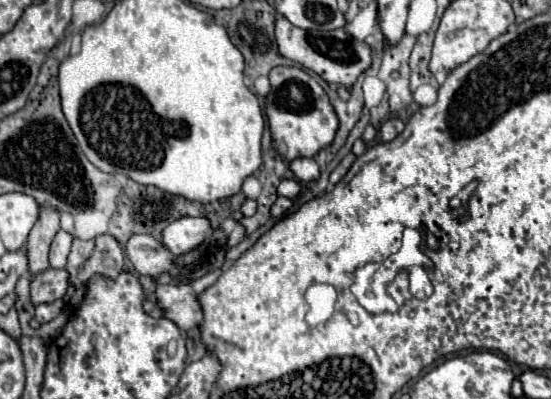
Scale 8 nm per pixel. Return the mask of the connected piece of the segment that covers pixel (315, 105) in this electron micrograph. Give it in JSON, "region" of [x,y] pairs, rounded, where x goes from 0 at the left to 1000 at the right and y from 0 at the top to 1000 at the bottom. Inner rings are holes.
{"region":[[[503,168],[495,178],[492,228],[481,243],[481,288],[488,303],[495,368],[521,409],[528,409],[535,393],[572,393],[583,373],[601,363],[615,318],[615,298],[593,233],[564,188],[543,168]],[[503,233],[539,233],[539,243]]]}

